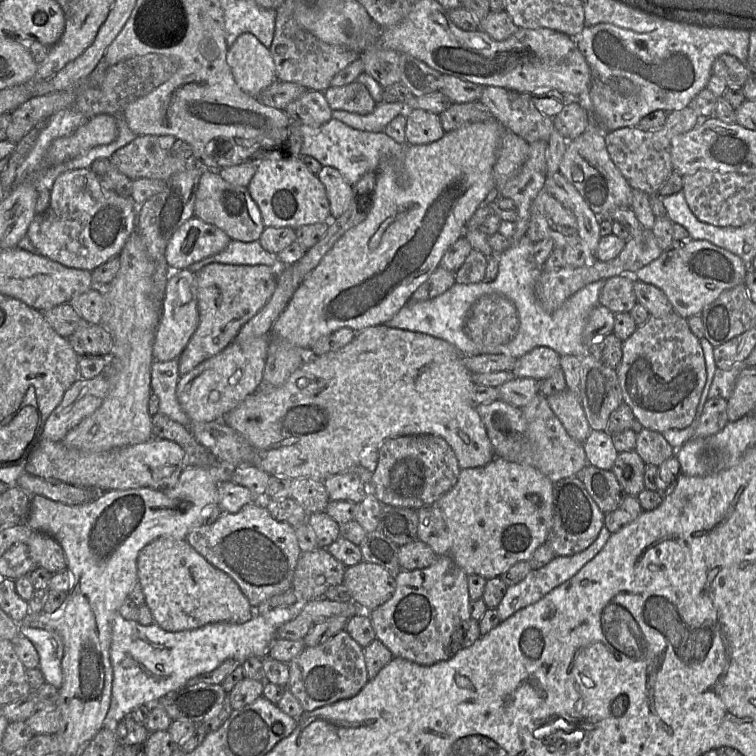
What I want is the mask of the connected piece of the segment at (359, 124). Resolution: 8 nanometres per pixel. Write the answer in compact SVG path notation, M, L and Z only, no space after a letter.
M403 102L379 103L368 115L359 115L347 111L333 111L332 118L361 131L383 132L397 116L407 117L407 104Z

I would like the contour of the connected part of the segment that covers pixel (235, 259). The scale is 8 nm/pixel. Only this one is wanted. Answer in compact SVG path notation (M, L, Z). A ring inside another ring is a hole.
M232 240L224 250L190 265L188 270L195 274L204 266L213 263L248 266L264 265L275 270L279 268L277 254L264 250L260 241L241 242Z

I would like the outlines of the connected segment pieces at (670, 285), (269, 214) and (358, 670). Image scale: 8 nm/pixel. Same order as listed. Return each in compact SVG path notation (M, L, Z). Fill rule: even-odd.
M673 240L658 258L636 271L633 278L655 285L666 295L675 313L689 318L700 314L723 291L743 283L747 266L739 256L707 240Z
M301 158L263 160L247 186L257 204L263 225L294 230L311 224L330 222L330 204L324 185Z
M345 630L322 644L306 647L288 663L288 666L287 689L298 699L305 712L352 698L370 680L365 664L364 648Z

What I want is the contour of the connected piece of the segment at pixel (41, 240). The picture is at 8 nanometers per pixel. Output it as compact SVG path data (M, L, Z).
M91 168L68 170L61 173L54 181L53 187L50 190L49 207L44 212L35 215L34 219L27 229L26 236L30 239L31 243L36 249L36 252L40 255L47 257L55 262L58 262L66 267L93 271L95 268L104 264L112 257L120 254L129 236L132 234L132 232L136 231L137 213L138 207L130 198L122 197L112 190L104 187L104 185L101 183L96 174L91 170Z

